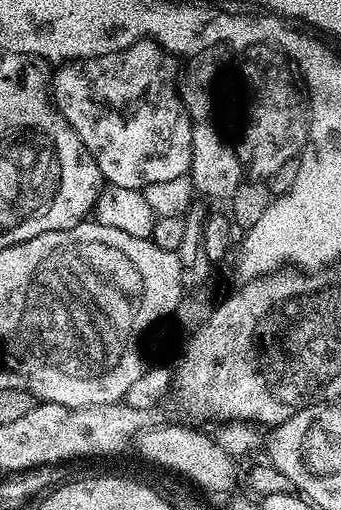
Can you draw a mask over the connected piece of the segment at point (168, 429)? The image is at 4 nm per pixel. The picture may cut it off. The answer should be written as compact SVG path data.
M181 424L153 426L141 430L135 438L135 447L137 446L147 461L167 468L173 471L170 473L179 475L209 492L225 492L230 488L235 480L234 459L220 447L211 434L207 435Z

